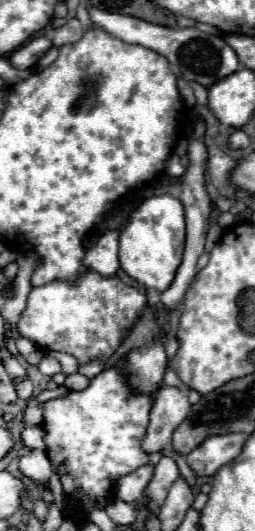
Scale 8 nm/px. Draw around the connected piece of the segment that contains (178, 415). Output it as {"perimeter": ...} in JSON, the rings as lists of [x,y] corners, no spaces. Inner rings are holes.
{"perimeter":[[[160,387],[156,401],[150,411],[150,425],[144,437],[142,449],[146,453],[160,451],[170,445],[174,429],[186,419],[190,413],[190,401],[186,393],[178,387]]]}

